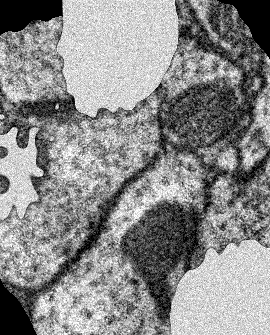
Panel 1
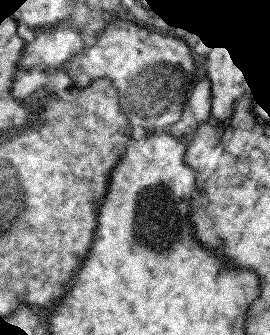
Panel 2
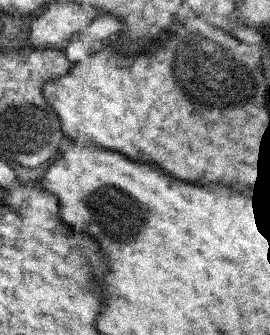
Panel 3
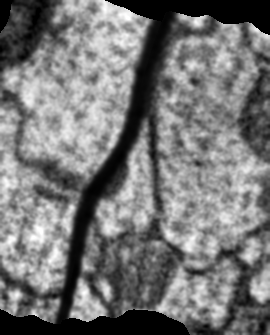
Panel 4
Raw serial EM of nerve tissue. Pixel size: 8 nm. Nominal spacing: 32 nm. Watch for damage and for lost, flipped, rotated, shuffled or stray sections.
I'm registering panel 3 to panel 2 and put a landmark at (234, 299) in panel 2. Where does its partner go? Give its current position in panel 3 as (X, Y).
(131, 328)

